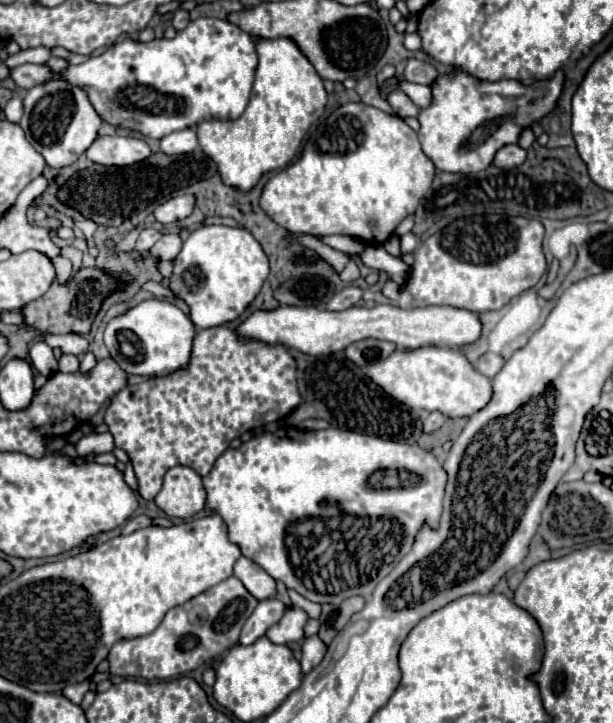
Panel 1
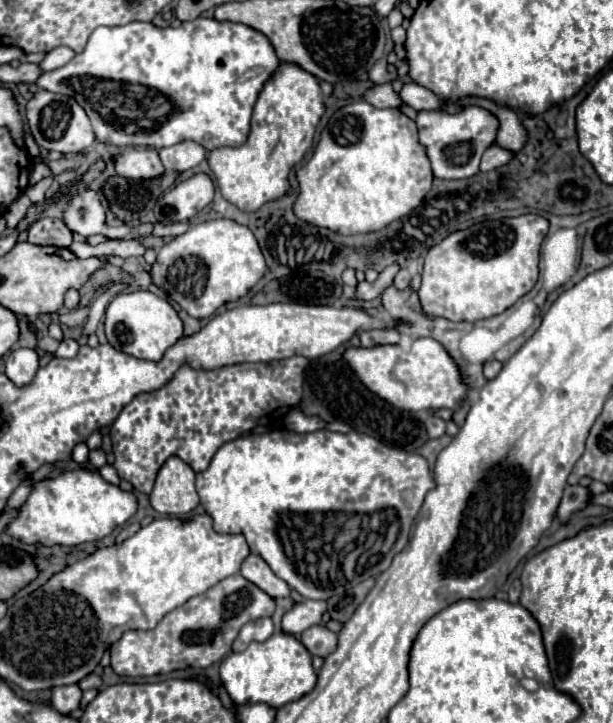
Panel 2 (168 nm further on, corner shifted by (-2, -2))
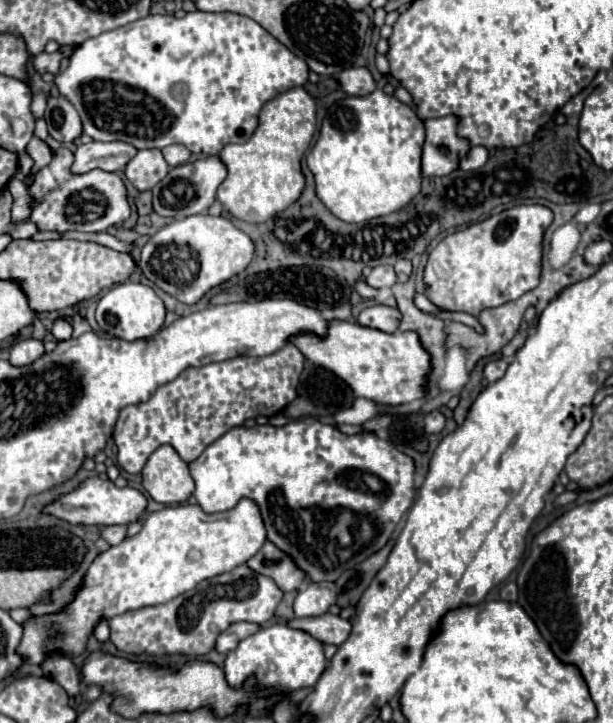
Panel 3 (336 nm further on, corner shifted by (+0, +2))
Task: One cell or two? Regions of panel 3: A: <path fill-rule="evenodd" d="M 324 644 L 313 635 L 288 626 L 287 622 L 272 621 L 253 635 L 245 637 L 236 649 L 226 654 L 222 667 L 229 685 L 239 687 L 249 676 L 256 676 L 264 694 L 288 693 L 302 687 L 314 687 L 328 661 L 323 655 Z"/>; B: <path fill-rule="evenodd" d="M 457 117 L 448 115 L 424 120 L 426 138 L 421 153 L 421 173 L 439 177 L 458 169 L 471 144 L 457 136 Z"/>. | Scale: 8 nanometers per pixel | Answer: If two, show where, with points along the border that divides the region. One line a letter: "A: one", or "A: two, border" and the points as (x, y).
A: one
B: one

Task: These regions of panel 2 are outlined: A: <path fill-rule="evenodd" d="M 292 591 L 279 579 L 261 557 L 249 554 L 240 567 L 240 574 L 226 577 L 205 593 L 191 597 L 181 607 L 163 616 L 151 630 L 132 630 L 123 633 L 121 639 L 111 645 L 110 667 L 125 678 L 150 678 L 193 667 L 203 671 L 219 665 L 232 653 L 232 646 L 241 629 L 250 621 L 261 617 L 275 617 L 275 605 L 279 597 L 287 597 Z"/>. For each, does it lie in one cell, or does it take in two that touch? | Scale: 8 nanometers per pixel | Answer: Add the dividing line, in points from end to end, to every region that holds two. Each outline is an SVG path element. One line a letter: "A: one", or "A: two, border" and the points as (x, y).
A: two, border (239, 574), (256, 584), (268, 596), (277, 601)

